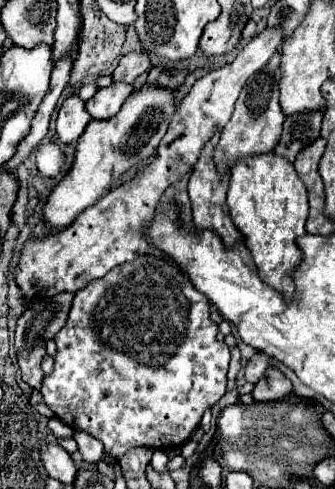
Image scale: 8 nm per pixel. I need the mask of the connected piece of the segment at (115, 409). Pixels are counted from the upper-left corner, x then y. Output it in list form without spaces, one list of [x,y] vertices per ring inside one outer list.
[[[143,255],[143,257],[135,259],[133,263],[117,265],[117,269],[111,269],[105,277],[91,281],[85,289],[75,293],[67,323],[55,335],[55,343],[57,343],[57,353],[53,355],[55,367],[43,379],[41,393],[43,393],[45,405],[49,405],[49,409],[55,413],[55,417],[59,417],[63,423],[71,425],[77,431],[87,431],[89,435],[99,439],[105,445],[107,455],[113,459],[121,459],[129,449],[135,449],[135,447],[151,447],[151,449],[163,449],[163,451],[181,449],[191,439],[191,435],[197,431],[203,413],[209,409],[209,403],[217,403],[221,399],[221,395],[225,393],[225,385],[227,385],[227,369],[229,369],[229,361],[231,361],[231,349],[225,343],[217,341],[219,327],[217,327],[217,323],[211,321],[209,313],[211,311],[209,311],[207,297],[203,293],[199,293],[193,287],[193,283],[185,275],[181,275],[181,271],[177,271],[173,265],[165,263],[163,259],[157,259],[153,255]]]

